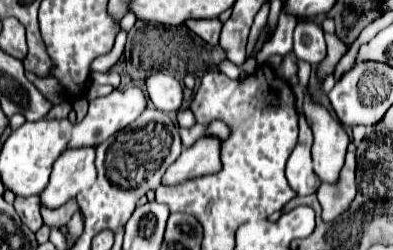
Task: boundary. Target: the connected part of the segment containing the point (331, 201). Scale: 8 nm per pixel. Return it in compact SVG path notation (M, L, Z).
M351 150L347 152L345 166L339 172L339 180L335 184L323 182L316 194L323 208L321 212L323 222L331 222L349 210L355 198L355 154Z

